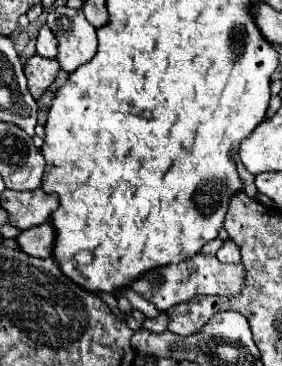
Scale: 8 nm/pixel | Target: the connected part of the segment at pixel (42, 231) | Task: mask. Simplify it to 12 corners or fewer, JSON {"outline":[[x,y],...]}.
{"outline":[[52,225],[20,231],[20,251],[52,257]]}

